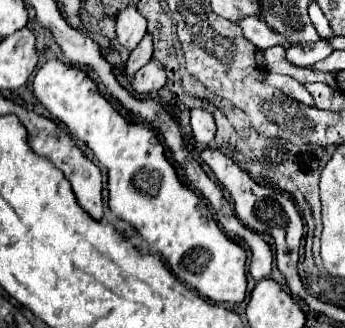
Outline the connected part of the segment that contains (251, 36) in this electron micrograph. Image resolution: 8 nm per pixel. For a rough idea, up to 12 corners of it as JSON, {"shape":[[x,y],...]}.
{"shape":[[259,16],[237,22],[257,48],[283,46],[289,40],[273,32]]}

